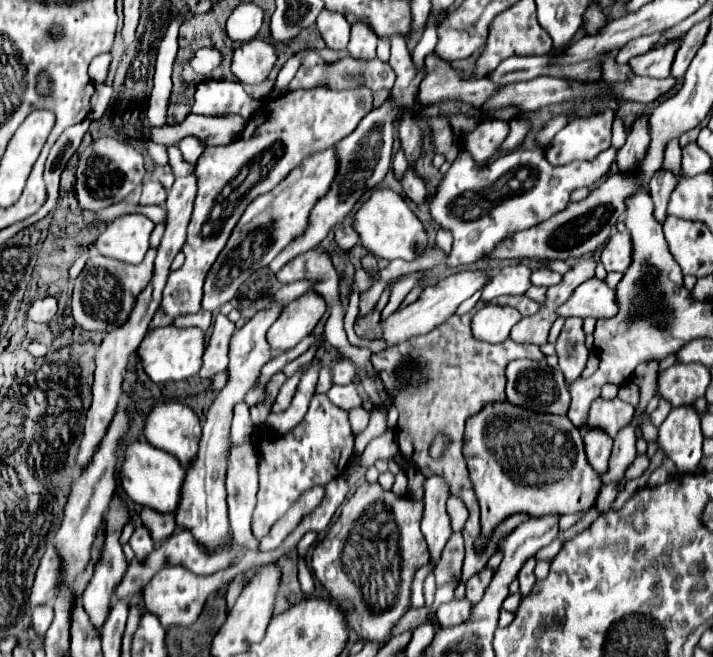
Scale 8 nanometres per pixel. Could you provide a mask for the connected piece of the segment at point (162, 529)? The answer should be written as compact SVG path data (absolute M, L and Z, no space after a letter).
M143 507L141 513L139 513L139 519L141 519L143 525L149 529L149 533L151 533L151 537L153 537L155 543L165 541L165 539L175 531L175 515L173 515L173 513L161 515L161 513L155 511L155 509Z

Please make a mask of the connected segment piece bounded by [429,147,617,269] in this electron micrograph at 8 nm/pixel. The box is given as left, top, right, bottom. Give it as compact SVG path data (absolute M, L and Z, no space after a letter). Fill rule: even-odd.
M609 147L597 157L597 169L595 159L553 167L541 149L511 151L489 161L483 169L477 169L477 163L469 157L469 153L461 151L439 183L437 195L429 199L431 217L443 229L453 233L453 247L447 257L447 267L455 269L459 265L475 263L507 235L529 229L567 207L573 189L595 187L595 183L607 175L611 165L605 163L615 161L617 149ZM605 167L607 171L603 171Z

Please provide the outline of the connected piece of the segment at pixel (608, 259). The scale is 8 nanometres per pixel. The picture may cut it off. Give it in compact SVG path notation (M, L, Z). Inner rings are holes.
M613 233L609 237L609 245L601 251L601 263L607 271L627 271L631 265L631 235Z

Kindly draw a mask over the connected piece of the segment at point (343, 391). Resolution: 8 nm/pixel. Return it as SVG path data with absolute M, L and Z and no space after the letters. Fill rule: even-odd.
M333 385L329 391L327 391L327 397L331 399L333 405L349 411L349 409L355 409L355 407L361 407L361 397L359 397L359 391L355 385Z

